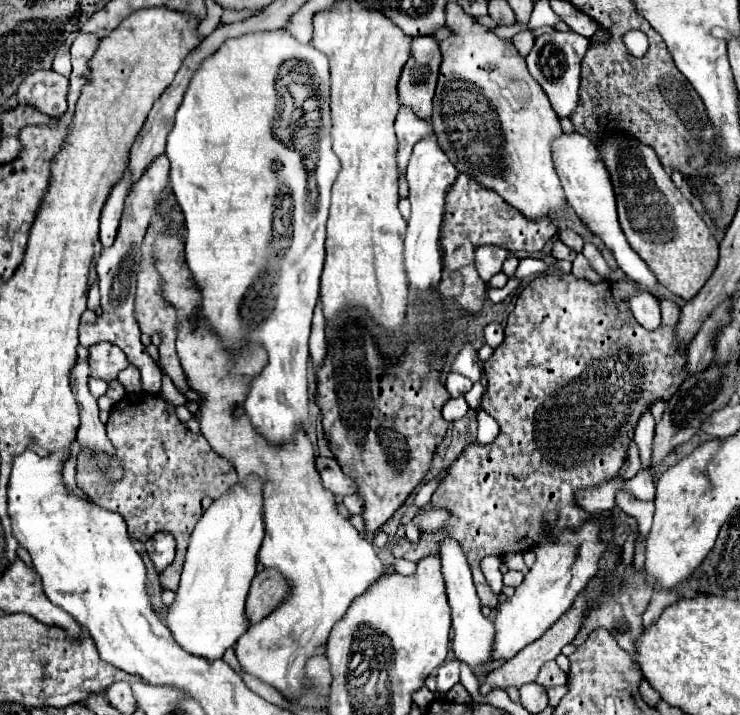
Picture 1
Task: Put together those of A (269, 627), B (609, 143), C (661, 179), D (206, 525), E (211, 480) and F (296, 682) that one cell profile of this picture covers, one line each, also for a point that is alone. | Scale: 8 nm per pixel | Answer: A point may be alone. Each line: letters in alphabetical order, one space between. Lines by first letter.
A F
B C
D
E

